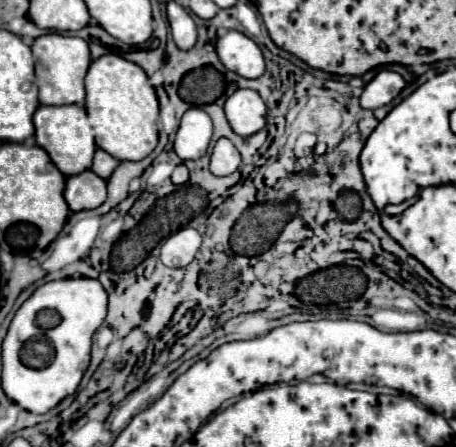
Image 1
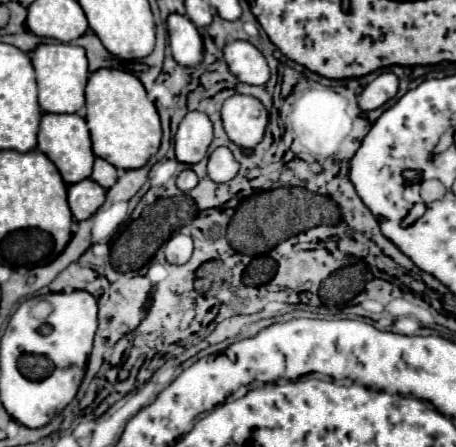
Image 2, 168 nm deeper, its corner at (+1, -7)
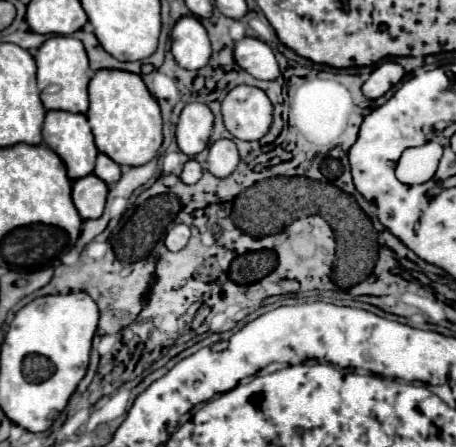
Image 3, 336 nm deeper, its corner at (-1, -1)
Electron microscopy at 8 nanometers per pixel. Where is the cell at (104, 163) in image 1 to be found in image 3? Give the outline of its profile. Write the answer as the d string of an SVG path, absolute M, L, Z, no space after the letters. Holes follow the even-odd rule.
M98 154L94 174L98 174L98 178L102 178L106 184L114 184L120 178L120 166L106 154Z

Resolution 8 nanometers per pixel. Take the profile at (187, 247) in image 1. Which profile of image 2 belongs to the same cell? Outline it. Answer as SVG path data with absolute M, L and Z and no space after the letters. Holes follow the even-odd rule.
M178 232L166 242L166 260L170 264L184 264L190 260L192 250L192 238Z

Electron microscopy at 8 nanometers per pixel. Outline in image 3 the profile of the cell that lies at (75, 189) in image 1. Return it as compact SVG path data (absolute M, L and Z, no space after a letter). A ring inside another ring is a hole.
M94 174L78 178L72 184L72 202L84 220L100 218L106 204L106 194L108 186Z

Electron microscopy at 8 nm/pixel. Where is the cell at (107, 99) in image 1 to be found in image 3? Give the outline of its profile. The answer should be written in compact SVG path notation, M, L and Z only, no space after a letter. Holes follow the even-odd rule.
M98 70L88 84L88 122L96 138L96 148L118 164L144 166L163 142L163 119L156 98L148 92L138 74L126 70Z

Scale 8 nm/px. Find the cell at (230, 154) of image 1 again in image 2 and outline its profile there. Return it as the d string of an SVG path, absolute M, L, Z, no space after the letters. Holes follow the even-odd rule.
M226 146L216 148L208 158L208 178L214 182L230 182L238 174L238 164Z

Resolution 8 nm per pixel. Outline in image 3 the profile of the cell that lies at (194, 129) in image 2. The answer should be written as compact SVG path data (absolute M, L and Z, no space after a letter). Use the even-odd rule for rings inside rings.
M192 102L184 106L176 126L176 140L186 156L196 156L208 146L212 122L214 114L206 104Z

